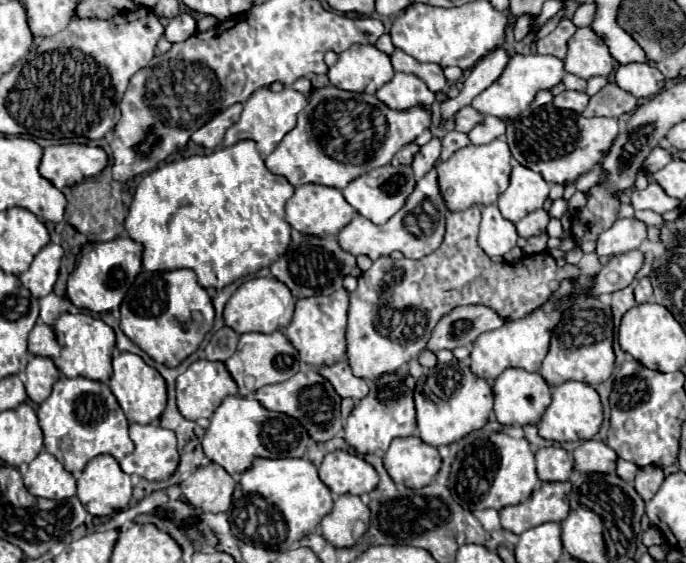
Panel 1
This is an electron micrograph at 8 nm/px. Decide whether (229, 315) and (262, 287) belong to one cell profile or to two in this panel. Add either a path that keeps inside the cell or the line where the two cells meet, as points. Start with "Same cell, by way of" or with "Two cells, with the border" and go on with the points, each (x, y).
Same cell, by way of (229, 313)

